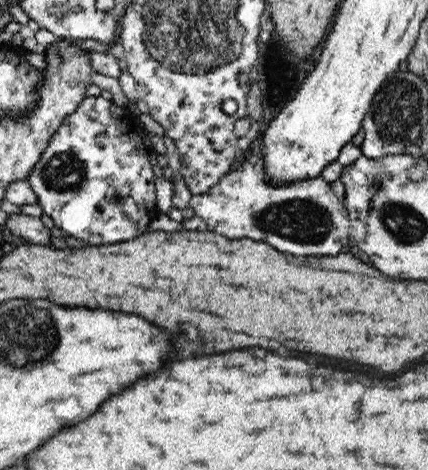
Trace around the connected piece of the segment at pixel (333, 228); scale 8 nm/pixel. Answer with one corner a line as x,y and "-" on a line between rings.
246,161
241,169
228,172
207,192
193,195
190,208
194,214
203,218
211,231
230,239
249,238
271,244
281,252
295,256
335,256
346,251
349,238
349,217
344,201
341,202
331,189
331,183
317,176
305,182
291,183
287,187
268,186
264,182
264,171
261,161
256,164

